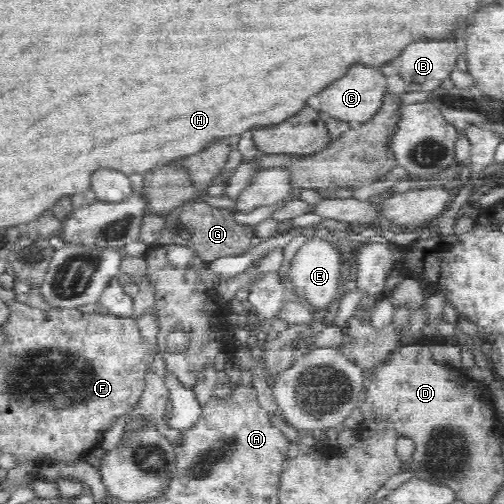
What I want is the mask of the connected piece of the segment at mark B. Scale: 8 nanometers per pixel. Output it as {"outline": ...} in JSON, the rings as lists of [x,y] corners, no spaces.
{"outline":[[[455,38],[449,41],[424,42],[418,46],[406,46],[400,54],[399,75],[407,92],[434,91],[449,78],[462,52],[461,43]]]}

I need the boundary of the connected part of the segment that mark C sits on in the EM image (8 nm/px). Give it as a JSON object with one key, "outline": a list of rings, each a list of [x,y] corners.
{"outline":[[[356,64],[338,80],[328,85],[316,94],[320,100],[320,111],[323,115],[327,114],[346,120],[353,124],[358,124],[370,120],[374,114],[381,110],[385,103],[386,76],[380,71],[379,66],[368,66],[368,64]]]}

